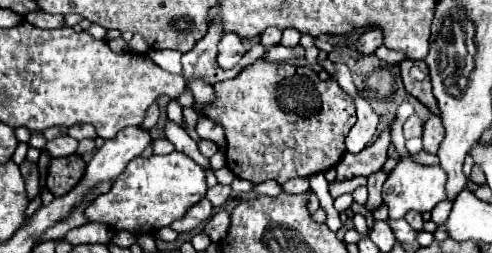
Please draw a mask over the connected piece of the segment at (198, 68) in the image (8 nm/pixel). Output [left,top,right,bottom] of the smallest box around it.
[182,19,240,85]

